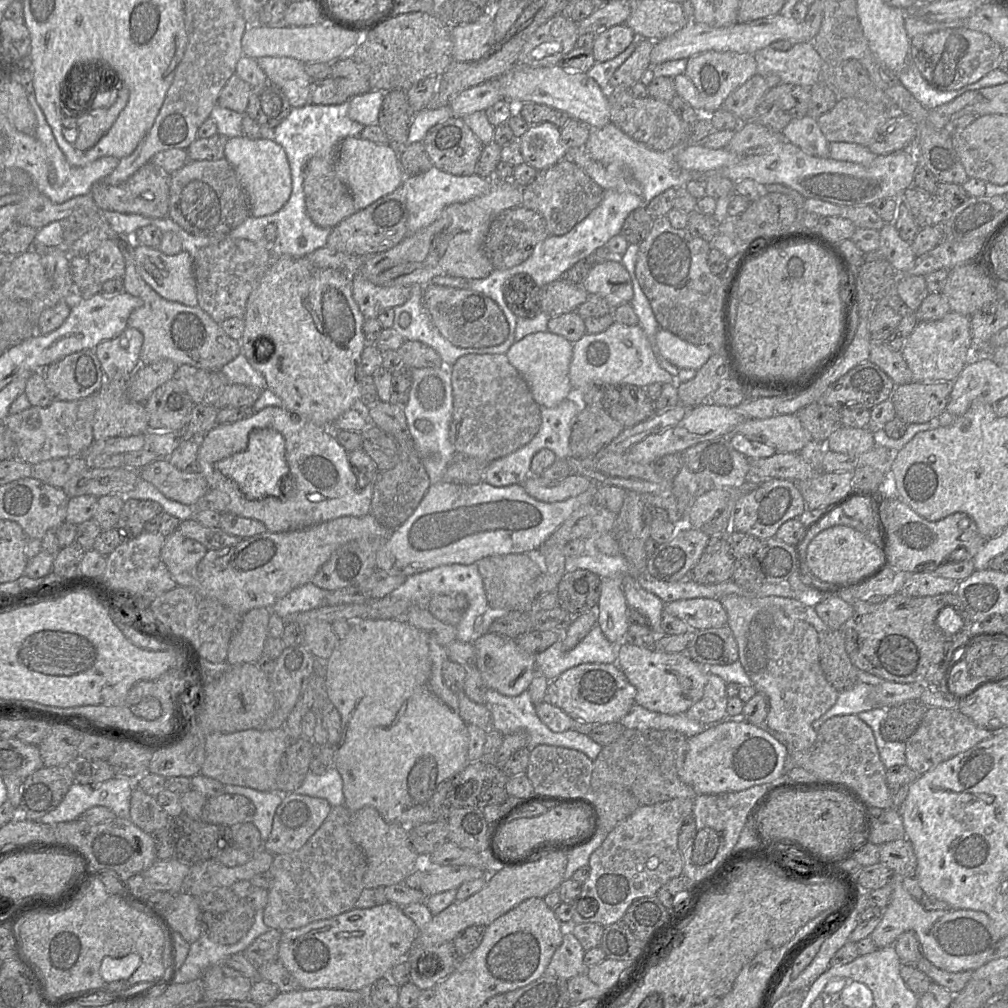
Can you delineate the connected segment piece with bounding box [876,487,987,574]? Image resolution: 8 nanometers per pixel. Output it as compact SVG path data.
M890 487L881 491L876 501L884 517L888 563L894 569L907 574L934 571L958 548L965 548L974 558L987 540L966 513L956 512L939 521L928 521L891 493Z

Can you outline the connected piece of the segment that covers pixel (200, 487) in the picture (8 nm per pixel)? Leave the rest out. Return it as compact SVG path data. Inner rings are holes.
M157 458L139 470L140 477L155 486L168 499L194 507L209 491L200 472L185 472L166 458Z

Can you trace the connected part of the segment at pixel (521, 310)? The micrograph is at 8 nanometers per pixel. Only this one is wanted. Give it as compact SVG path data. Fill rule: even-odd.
M529 274L510 278L505 284L505 298L518 318L533 318L541 311L540 288Z

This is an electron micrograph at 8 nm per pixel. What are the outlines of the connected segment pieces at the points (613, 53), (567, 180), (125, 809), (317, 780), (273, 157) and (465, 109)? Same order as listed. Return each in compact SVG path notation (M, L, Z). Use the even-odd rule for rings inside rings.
M625 23L598 32L592 47L595 61L606 62L615 58L637 38L635 32Z
M563 158L546 170L538 171L536 178L523 188L522 205L545 218L550 235L563 236L598 207L604 197L604 192L605 191L575 163Z
M113 777L95 785L74 782L62 802L42 816L39 822L57 824L73 821L94 806L111 809L118 818L129 818L131 794L134 781L125 777Z
M334 766L328 767L322 775L316 775L309 770L302 784L293 792L323 798L331 807L345 803L342 777Z
M246 136L228 139L224 158L234 167L250 203L250 216L276 213L288 201L292 191L290 166L284 149L273 139L250 139Z
M498 79L489 80L458 94L449 104L453 117L466 117L477 111L485 111L503 99Z

